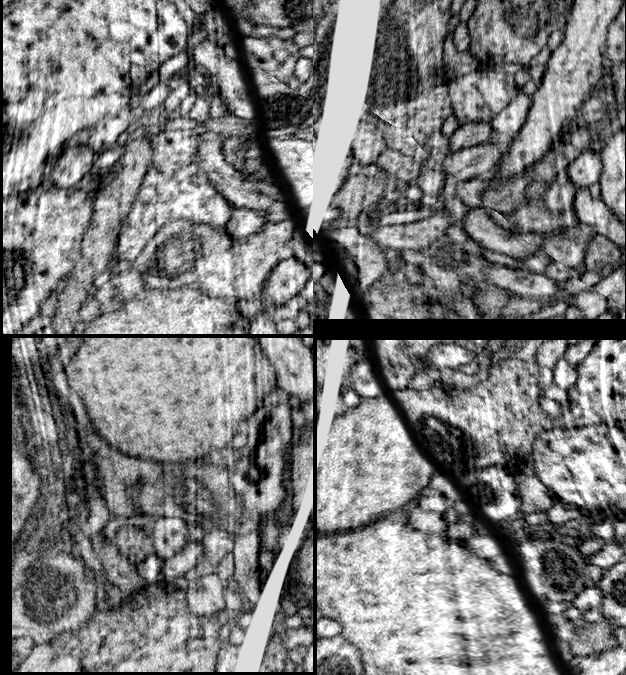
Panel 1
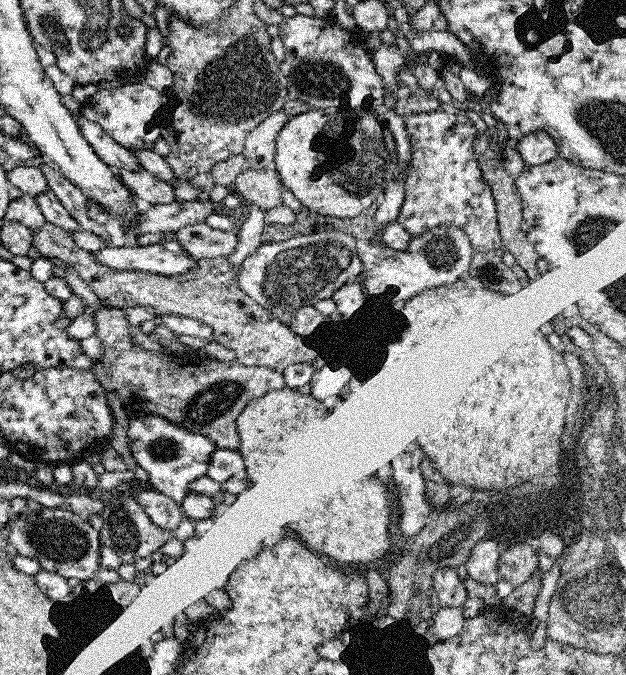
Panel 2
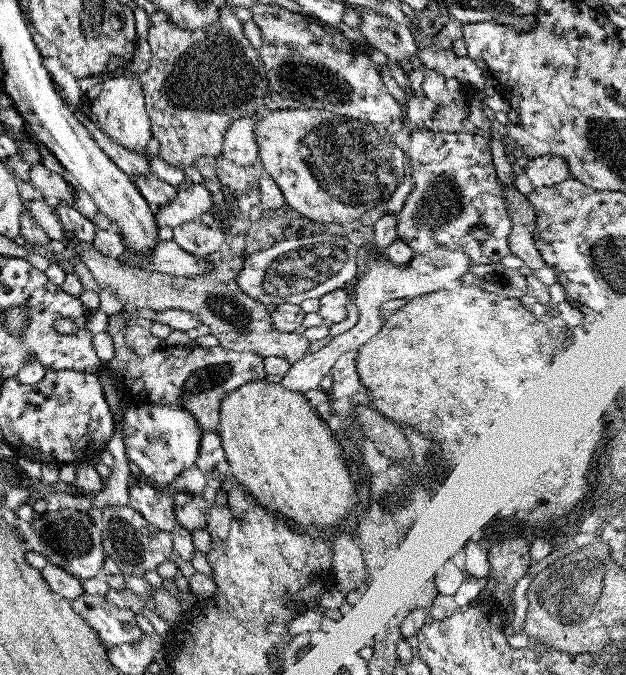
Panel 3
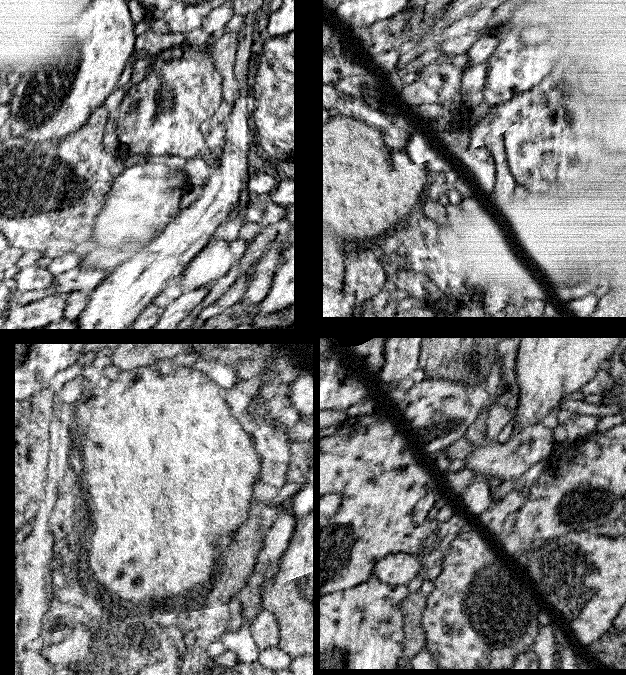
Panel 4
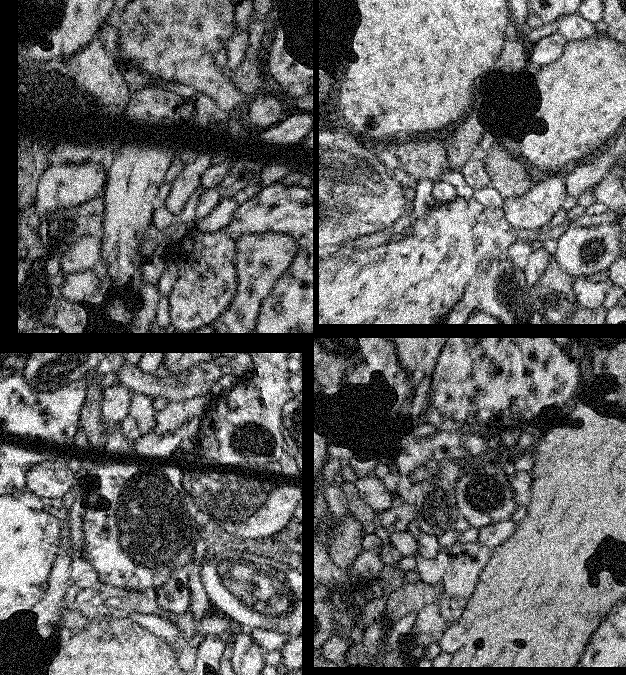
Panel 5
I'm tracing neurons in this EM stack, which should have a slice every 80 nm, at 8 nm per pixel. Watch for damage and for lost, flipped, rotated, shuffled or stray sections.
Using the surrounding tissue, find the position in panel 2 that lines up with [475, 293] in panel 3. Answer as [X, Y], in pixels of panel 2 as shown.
[476, 291]

